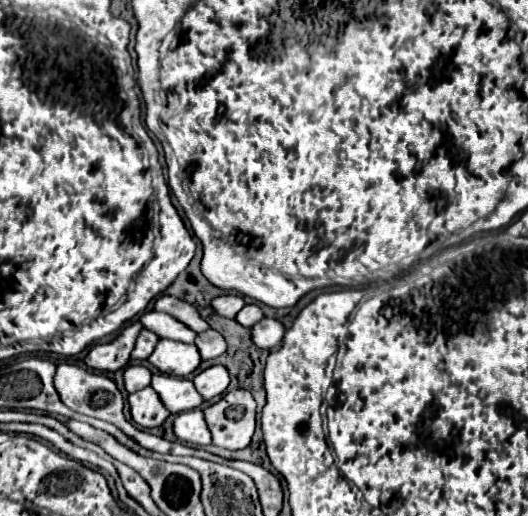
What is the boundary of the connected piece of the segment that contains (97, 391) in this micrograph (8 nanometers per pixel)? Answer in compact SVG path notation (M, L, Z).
M60 364L58 370L56 370L56 378L54 378L54 386L60 394L60 400L72 408L74 412L80 412L80 414L86 414L86 416L94 416L94 418L100 418L100 420L108 420L112 424L116 424L120 430L124 430L128 436L132 436L138 444L142 444L144 448L150 448L150 450L156 450L156 452L172 452L172 454L184 454L184 456L196 456L196 458L206 458L206 460L214 460L214 462L224 462L224 458L220 456L214 456L202 448L192 448L192 446L186 446L182 442L170 442L162 436L154 436L154 434L146 434L142 432L136 424L132 424L130 420L124 418L124 398L122 398L122 392L118 390L116 382L110 380L106 374L100 374L100 372L94 372L94 370L88 370L88 368L82 368L82 366L76 366L76 364Z

